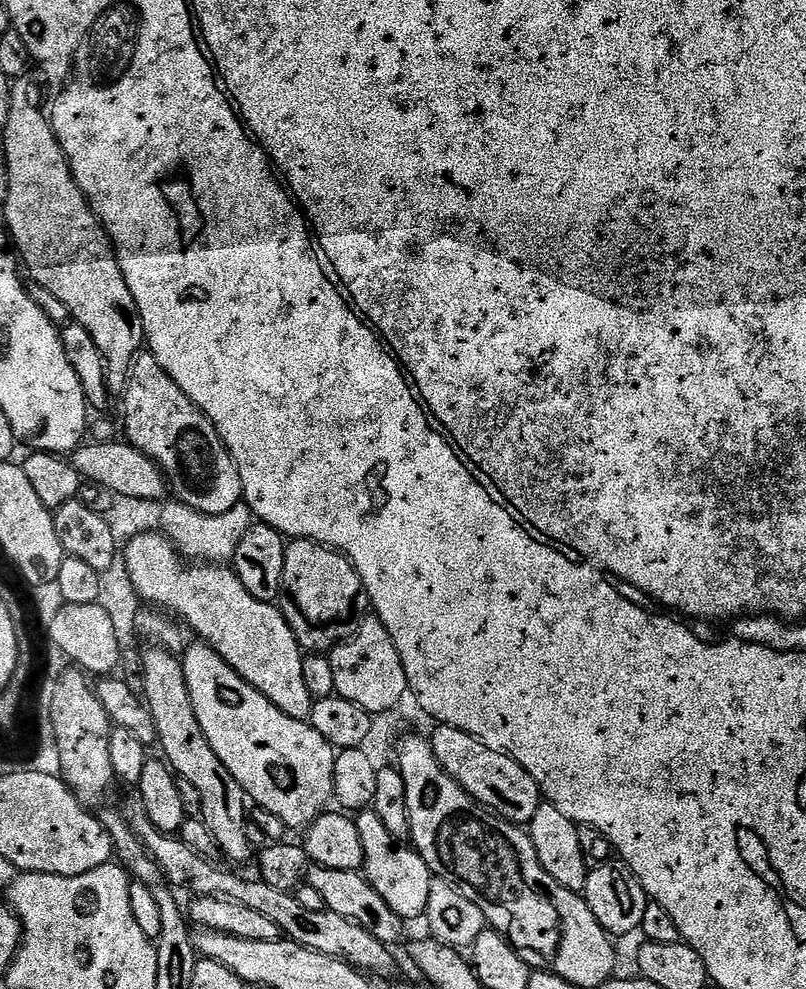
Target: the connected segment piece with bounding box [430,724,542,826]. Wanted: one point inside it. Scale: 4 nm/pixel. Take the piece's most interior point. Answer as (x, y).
(493, 778)

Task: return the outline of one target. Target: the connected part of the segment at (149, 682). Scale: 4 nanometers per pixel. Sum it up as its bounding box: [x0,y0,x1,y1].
[141,645,254,865]

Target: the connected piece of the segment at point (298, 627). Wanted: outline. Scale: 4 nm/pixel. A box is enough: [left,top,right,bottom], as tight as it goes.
[283,539,364,653]

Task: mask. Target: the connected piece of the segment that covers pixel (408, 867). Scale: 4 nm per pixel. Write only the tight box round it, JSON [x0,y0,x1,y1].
[355,810,434,922]

